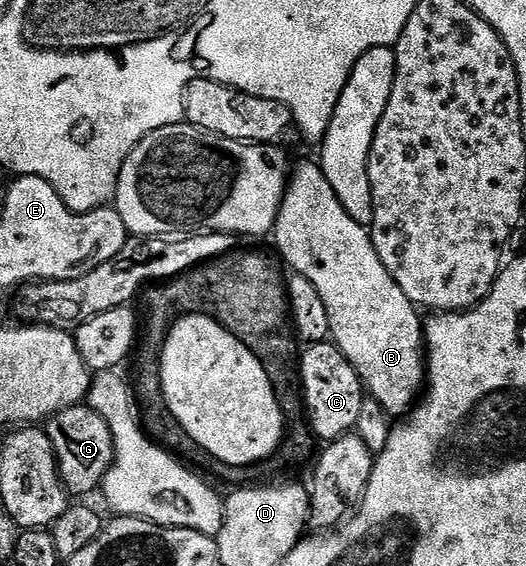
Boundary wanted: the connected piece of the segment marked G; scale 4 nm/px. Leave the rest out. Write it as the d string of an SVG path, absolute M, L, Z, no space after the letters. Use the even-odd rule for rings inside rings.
M82 402L48 417L47 431L57 455L57 469L61 471L61 481L66 489L77 498L84 497L81 496L84 492L96 493L113 464L113 435L107 422L87 403Z

